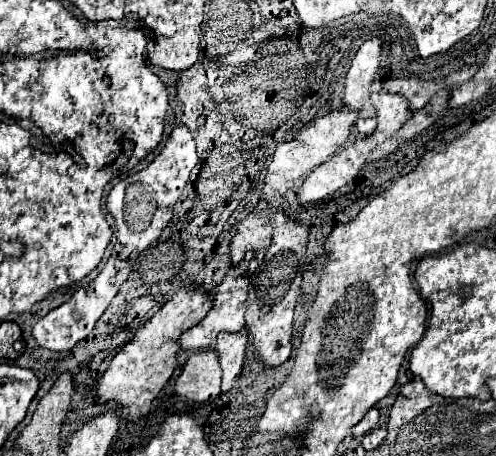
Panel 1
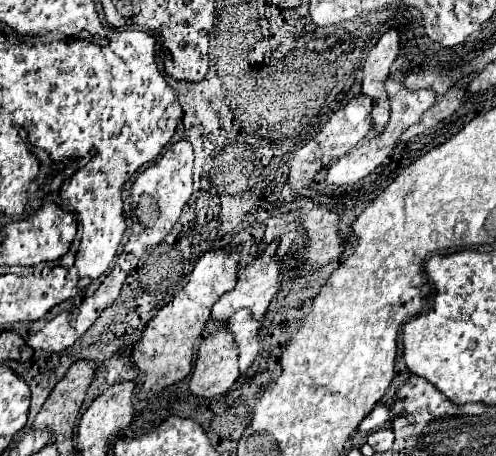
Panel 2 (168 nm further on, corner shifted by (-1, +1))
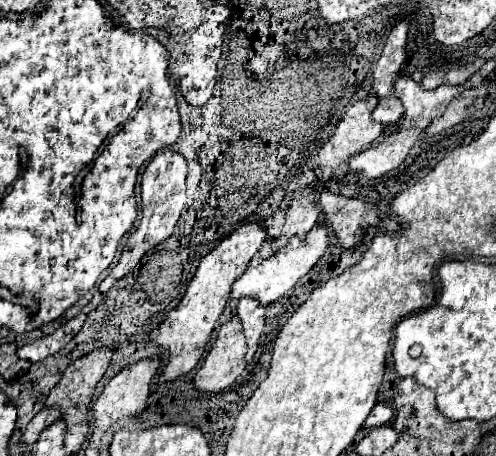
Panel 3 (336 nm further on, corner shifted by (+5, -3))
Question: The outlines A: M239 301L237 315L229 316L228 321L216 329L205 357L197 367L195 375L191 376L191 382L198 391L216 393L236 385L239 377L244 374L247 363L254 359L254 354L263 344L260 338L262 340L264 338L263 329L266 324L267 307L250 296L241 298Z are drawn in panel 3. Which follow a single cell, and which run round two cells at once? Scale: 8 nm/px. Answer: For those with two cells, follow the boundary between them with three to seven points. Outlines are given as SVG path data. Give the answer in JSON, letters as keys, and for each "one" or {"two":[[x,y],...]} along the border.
{"A":{"two":[[237,315],[240,320],[240,330],[246,341],[245,360],[247,362]]}}

